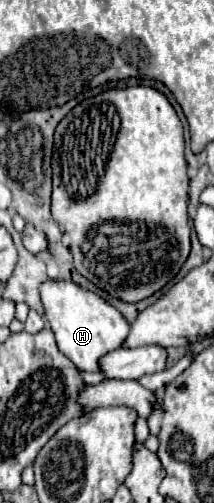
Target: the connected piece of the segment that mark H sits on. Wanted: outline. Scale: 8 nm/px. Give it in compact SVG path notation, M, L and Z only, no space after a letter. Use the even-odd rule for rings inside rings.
M43 282L41 284L41 300L45 306L45 316L55 332L59 350L83 372L99 372L99 358L111 350L123 346L129 334L129 322L117 312L111 304L107 304L97 294L77 286L75 282Z

